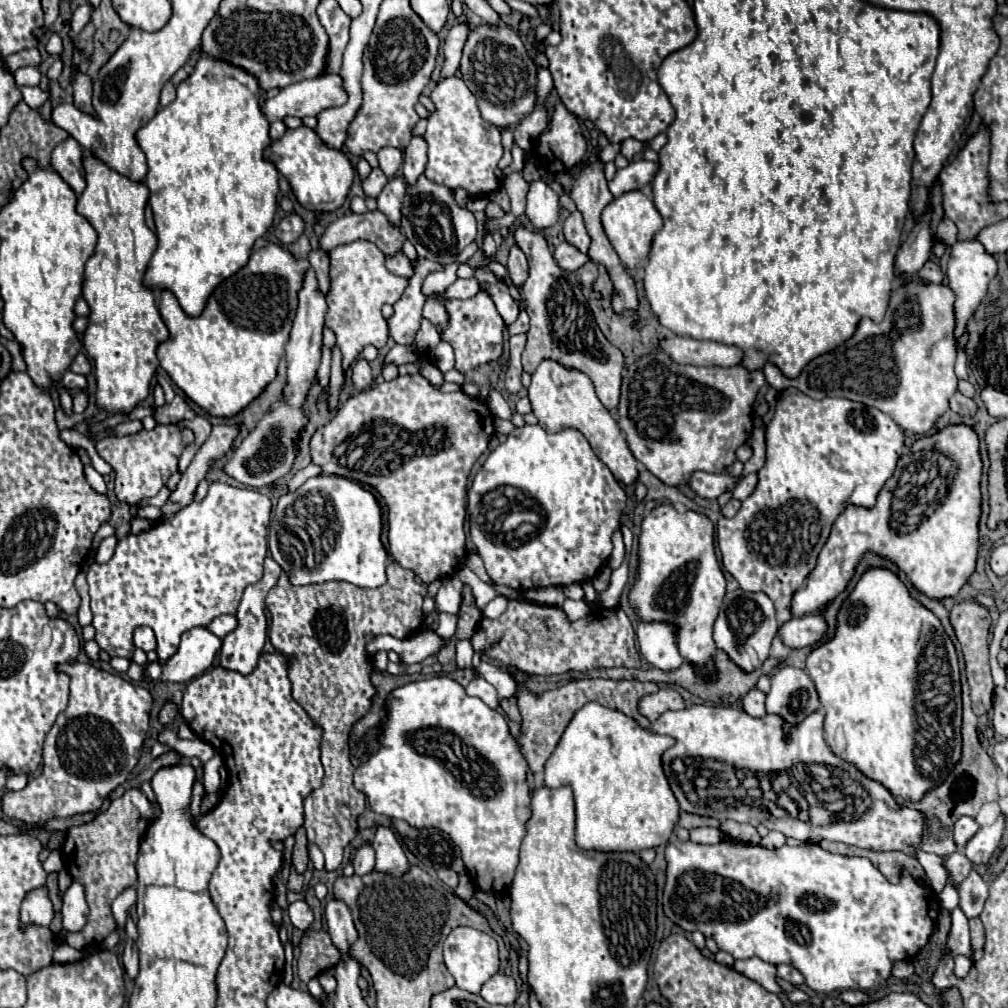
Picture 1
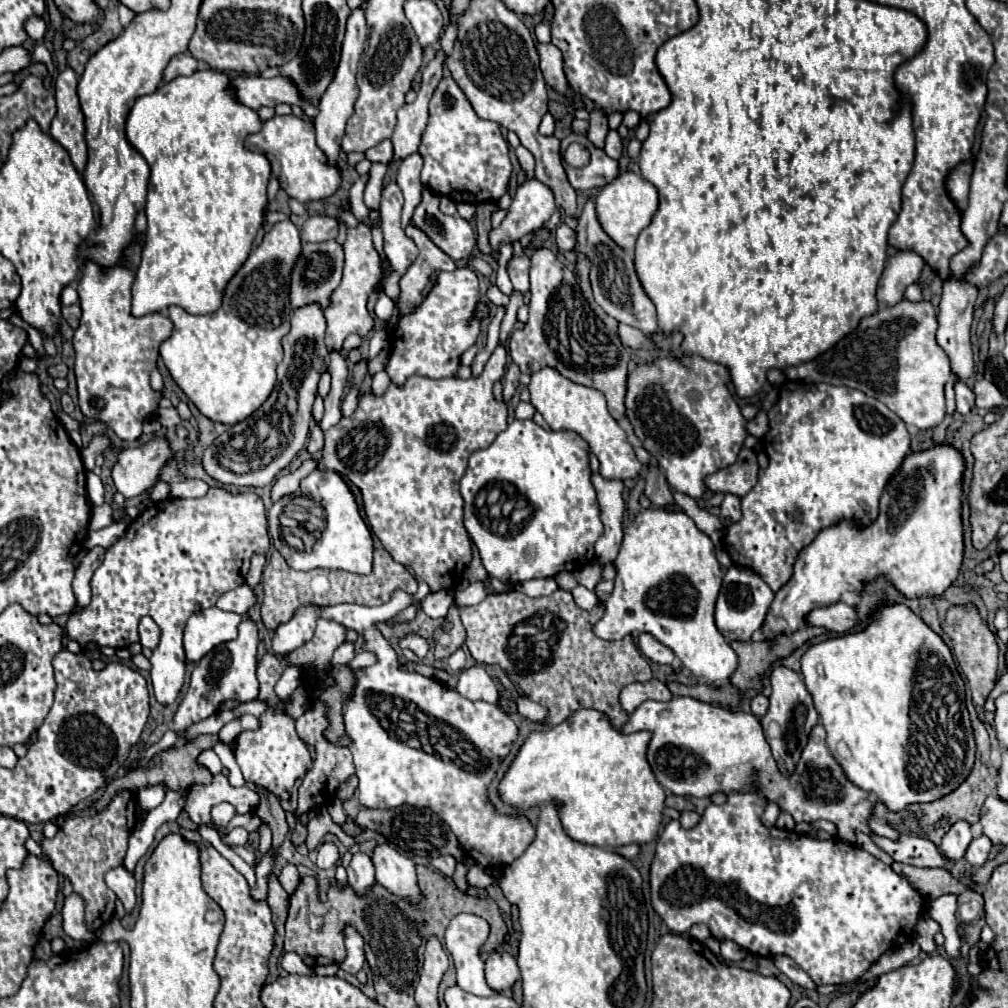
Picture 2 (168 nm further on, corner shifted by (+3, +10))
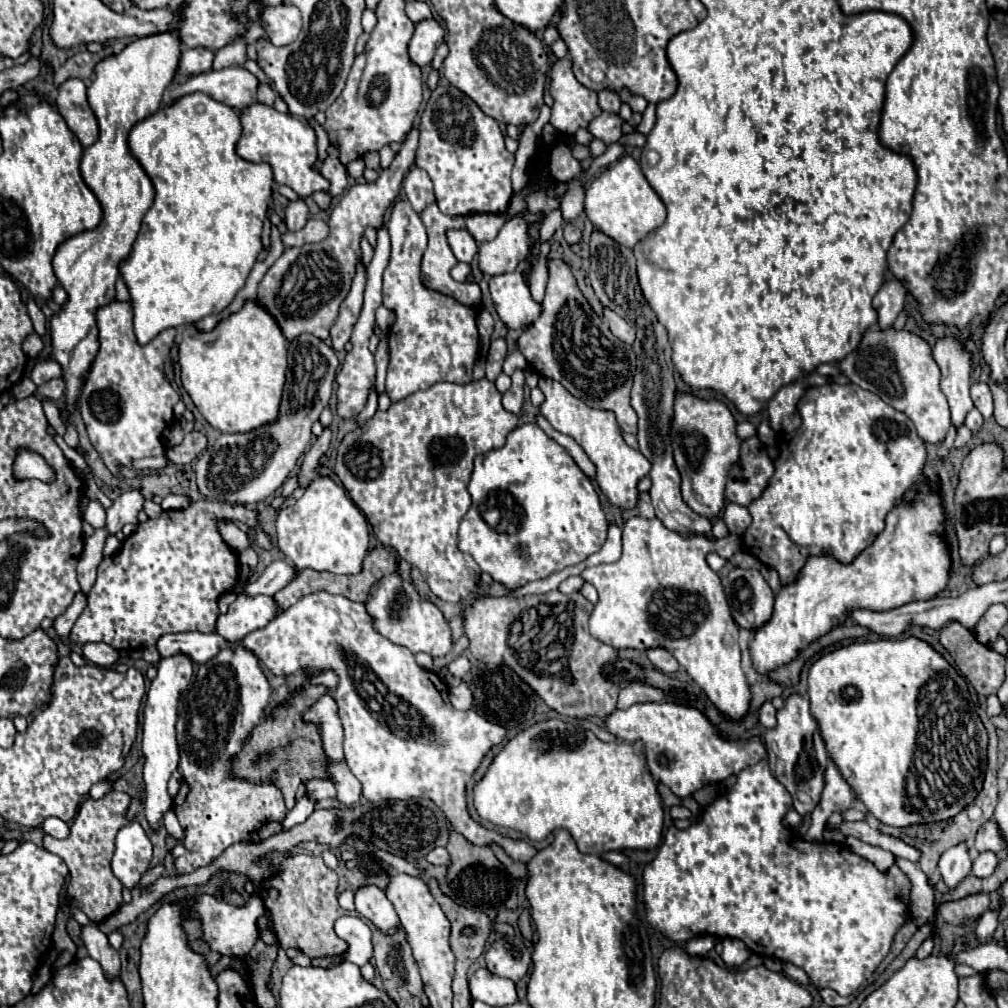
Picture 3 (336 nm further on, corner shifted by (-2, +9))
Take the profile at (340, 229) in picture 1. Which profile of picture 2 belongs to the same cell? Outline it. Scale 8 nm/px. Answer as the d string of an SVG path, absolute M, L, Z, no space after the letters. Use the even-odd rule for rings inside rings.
M310 216L304 224L302 224L302 240L304 242L326 242L326 240L334 240L338 236L338 218L334 216Z

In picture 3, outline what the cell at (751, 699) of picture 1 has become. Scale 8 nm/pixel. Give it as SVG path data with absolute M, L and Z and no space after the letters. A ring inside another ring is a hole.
M763 703L763 707L759 709L759 721L761 721L761 725L763 727L767 727L767 729L771 729L771 727L775 727L775 713L777 713L777 709L771 705L771 703Z

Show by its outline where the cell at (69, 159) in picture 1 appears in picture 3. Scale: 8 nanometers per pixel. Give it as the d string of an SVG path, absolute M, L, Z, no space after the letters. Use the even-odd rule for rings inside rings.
M69 79L59 87L57 109L65 117L69 129L79 137L83 147L89 147L97 141L97 117L87 103L87 87L81 79Z

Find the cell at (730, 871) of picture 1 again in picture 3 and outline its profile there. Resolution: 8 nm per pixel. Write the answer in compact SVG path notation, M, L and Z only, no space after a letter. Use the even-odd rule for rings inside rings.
M767 759L759 761L757 765L751 765L751 767L743 769L737 775L735 785L725 795L717 797L705 809L703 817L699 821L695 821L689 829L677 831L675 827L669 827L657 857L643 871L645 873L645 877L643 877L645 879L643 881L645 883L643 885L643 917L655 931L663 933L667 939L671 939L675 943L685 943L685 941L689 941L697 935L741 939L755 955L775 957L775 959L781 959L785 963L793 963L809 975L809 979L815 987L819 987L819 989L829 987L829 989L837 991L839 995L849 997L851 993L855 993L861 987L861 983L865 983L873 975L877 965L889 953L895 933L909 919L909 879L897 865L889 873L881 873L871 861L851 853L847 847L839 847L839 843L833 843L833 841L807 843L807 841L803 841L797 833L789 831L783 825L783 817L791 809L791 805L793 805L793 801L789 799L789 793L785 791L785 787L781 787L781 783L771 775Z

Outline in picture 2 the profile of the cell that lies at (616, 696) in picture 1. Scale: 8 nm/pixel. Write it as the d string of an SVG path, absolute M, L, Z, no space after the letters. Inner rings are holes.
M508 590L498 596L490 594L476 606L460 608L460 618L466 628L468 650L474 660L484 664L500 664L516 690L522 690L526 698L542 704L548 710L548 718L542 722L542 726L552 728L578 708L596 708L606 712L610 722L620 730L628 722L628 712L622 710L618 700L622 688L632 682L648 682L652 672L646 658L638 652L632 636L608 642L592 632L594 624L604 616L604 610L606 606L602 602L598 602L590 612L576 608L572 594L566 590L556 590L544 598L528 598L518 590Z

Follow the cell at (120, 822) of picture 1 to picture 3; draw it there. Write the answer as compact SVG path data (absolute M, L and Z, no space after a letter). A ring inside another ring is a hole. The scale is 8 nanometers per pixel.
M109 791L97 801L87 799L71 821L71 835L67 839L55 839L51 835L45 835L43 841L43 847L53 855L59 855L69 867L71 879L67 885L67 905L79 907L95 923L103 923L123 903L123 885L111 873L111 857L115 851L115 835L127 823L127 807L129 795L119 791Z

